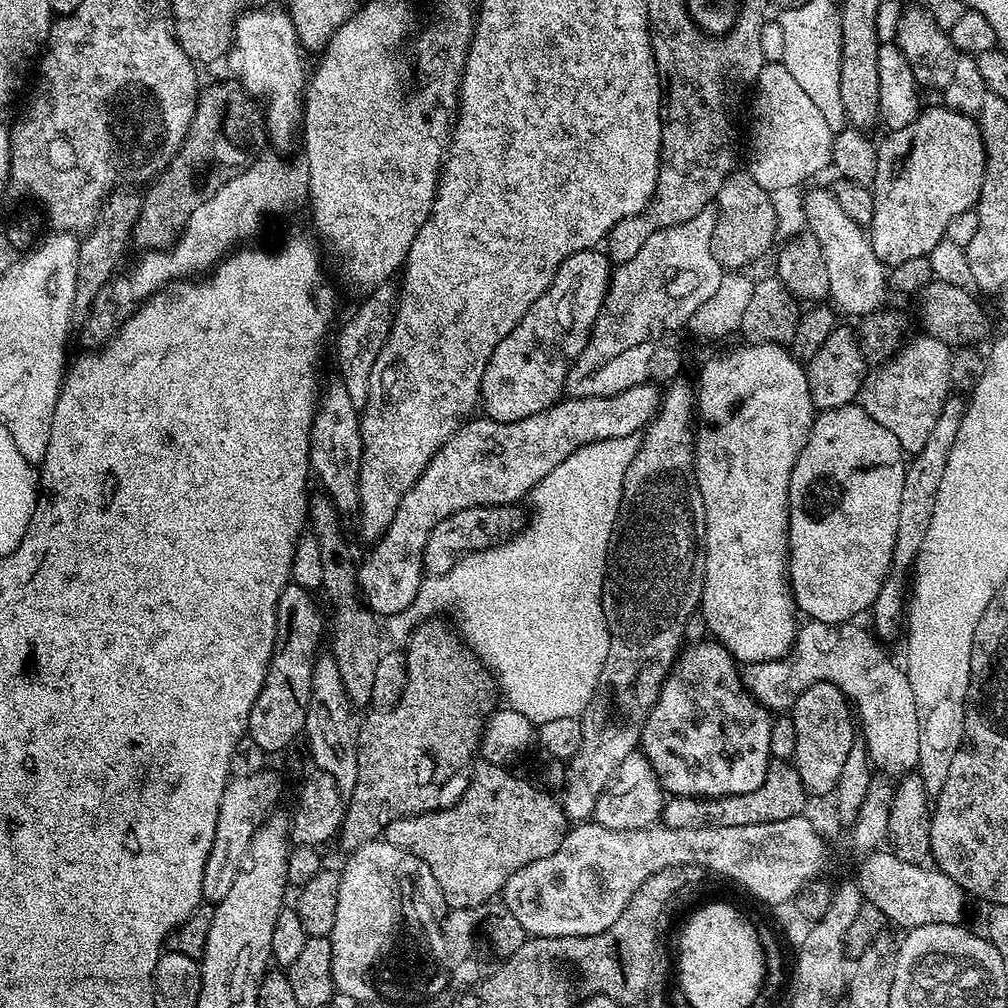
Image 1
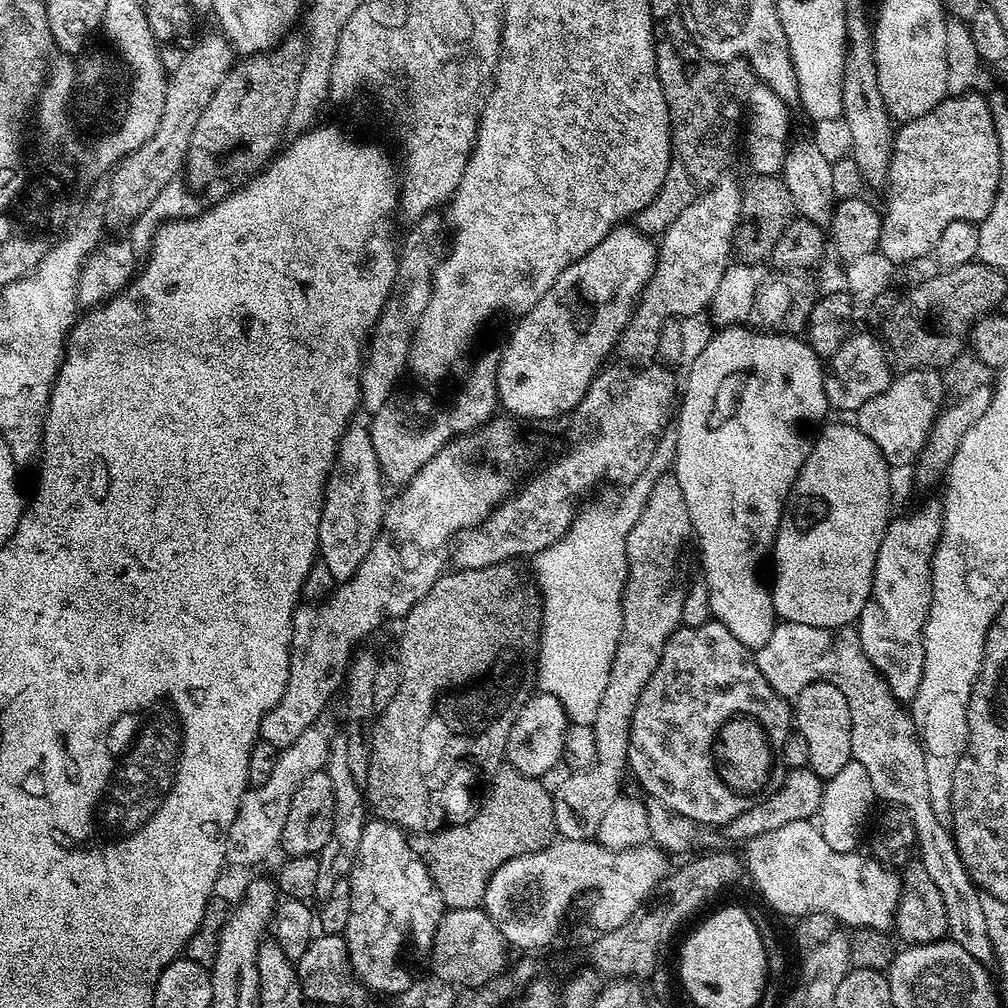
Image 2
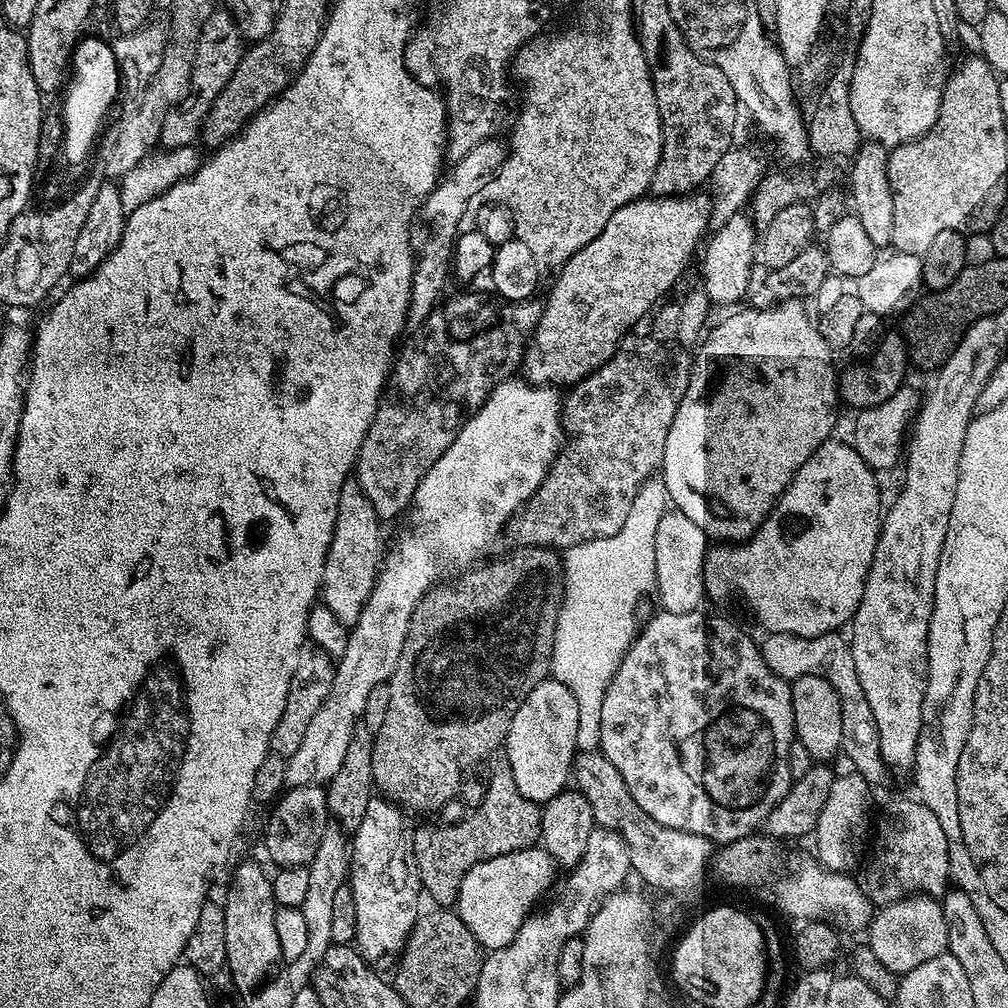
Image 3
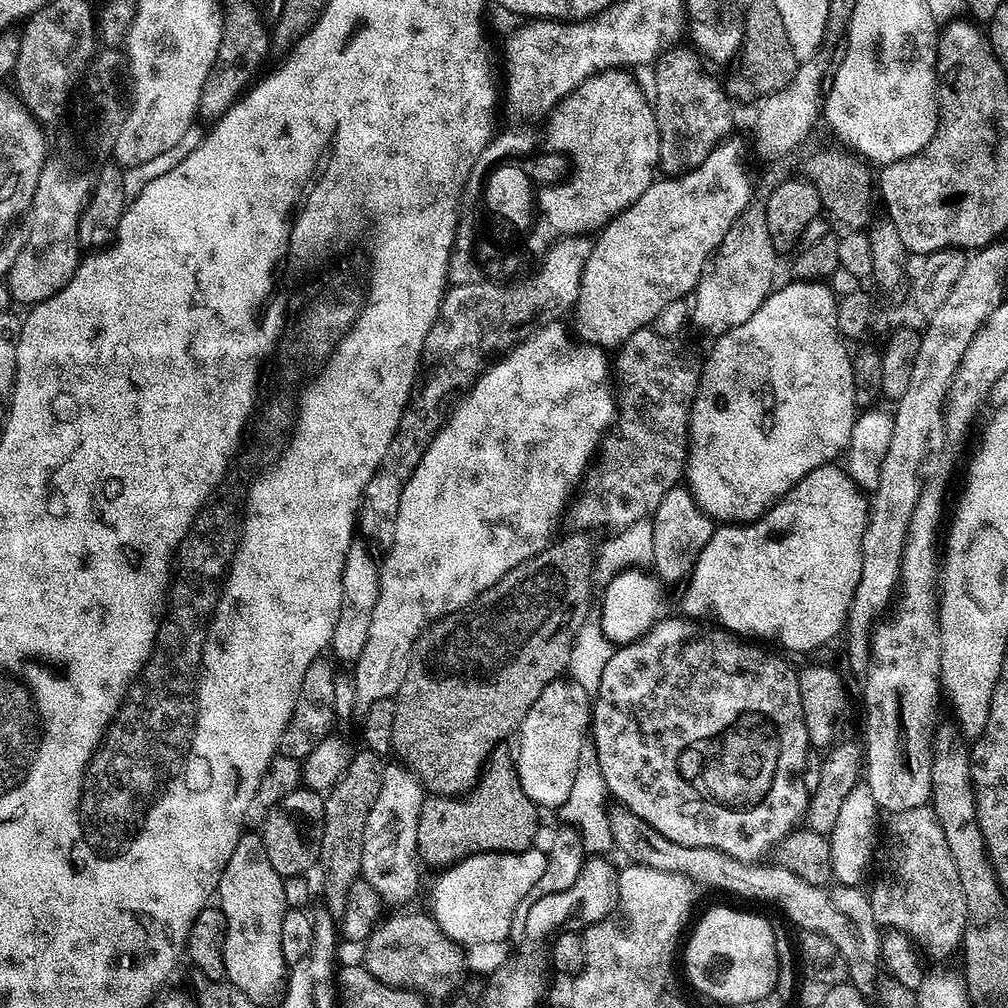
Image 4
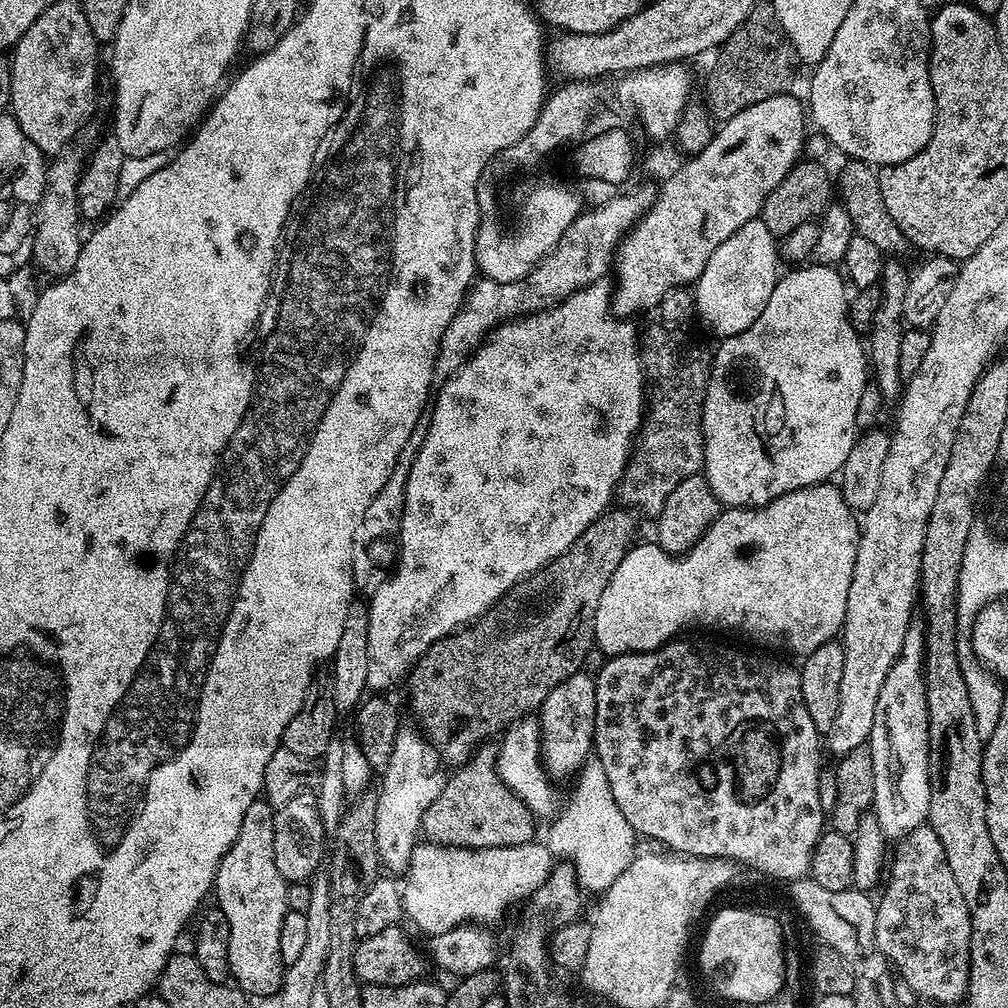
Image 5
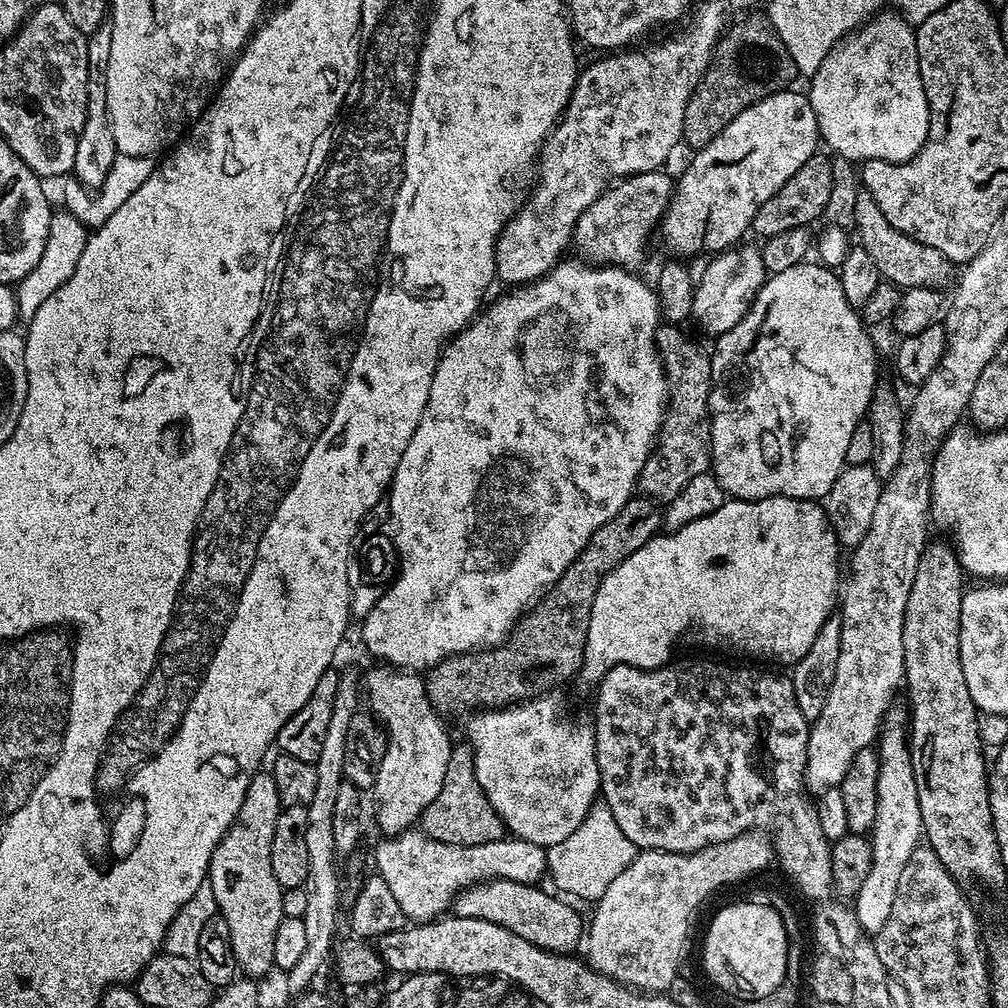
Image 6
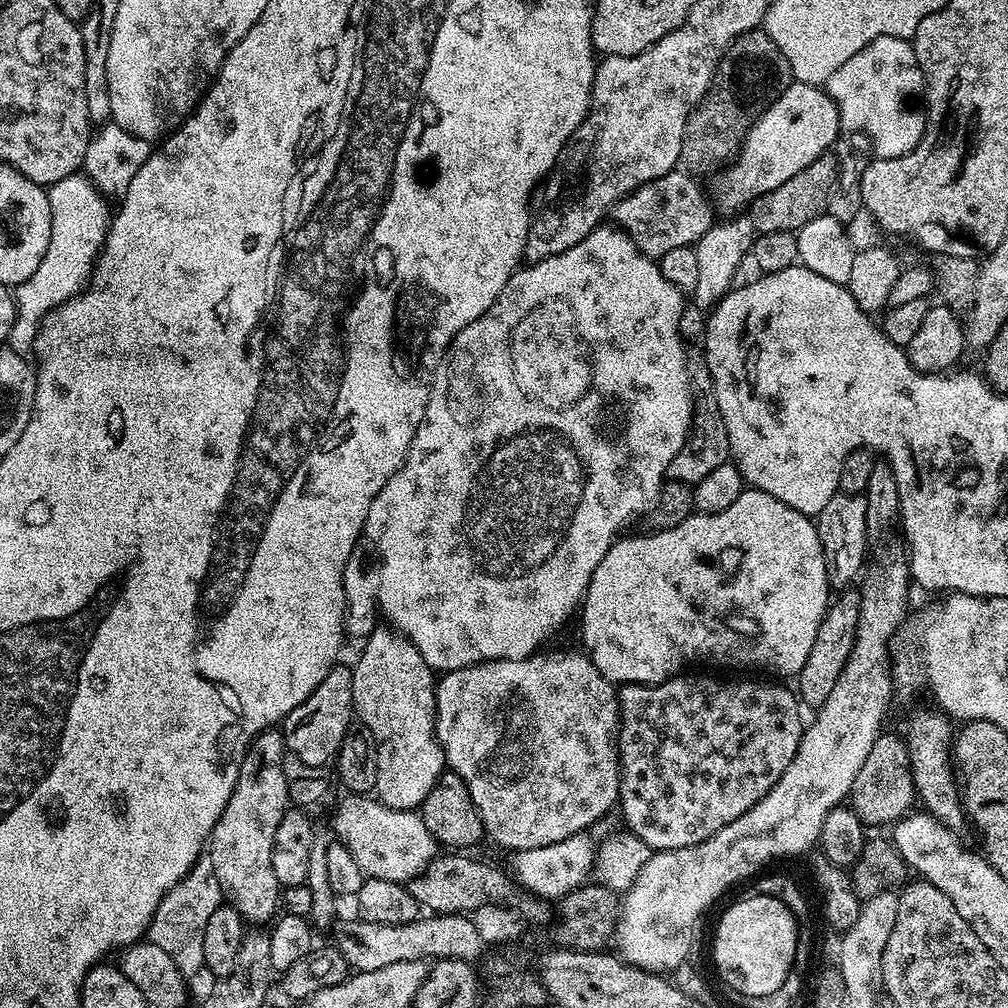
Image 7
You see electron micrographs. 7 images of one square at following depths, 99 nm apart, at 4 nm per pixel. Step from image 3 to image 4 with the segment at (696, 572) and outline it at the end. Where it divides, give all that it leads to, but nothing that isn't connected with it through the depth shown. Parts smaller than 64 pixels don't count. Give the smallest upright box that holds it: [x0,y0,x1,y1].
[651,485,716,583]

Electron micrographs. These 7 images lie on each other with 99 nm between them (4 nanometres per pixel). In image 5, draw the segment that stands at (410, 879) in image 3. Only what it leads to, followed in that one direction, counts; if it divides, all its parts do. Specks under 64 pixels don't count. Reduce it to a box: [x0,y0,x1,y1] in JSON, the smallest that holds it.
[370,727,445,874]

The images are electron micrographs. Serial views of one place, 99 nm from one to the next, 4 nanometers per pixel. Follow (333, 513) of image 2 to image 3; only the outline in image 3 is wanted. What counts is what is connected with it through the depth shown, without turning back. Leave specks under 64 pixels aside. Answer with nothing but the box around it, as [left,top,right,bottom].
[322,482,386,626]

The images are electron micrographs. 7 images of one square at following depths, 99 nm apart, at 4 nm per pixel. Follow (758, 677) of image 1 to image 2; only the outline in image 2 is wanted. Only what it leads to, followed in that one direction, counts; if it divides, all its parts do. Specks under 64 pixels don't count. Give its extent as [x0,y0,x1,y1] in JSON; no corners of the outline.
[754,621,995,963]

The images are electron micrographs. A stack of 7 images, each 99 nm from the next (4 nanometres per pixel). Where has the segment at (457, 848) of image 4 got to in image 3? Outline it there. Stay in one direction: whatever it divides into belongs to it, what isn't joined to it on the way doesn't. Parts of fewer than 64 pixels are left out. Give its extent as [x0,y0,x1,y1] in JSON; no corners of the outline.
[413,750,540,906]

